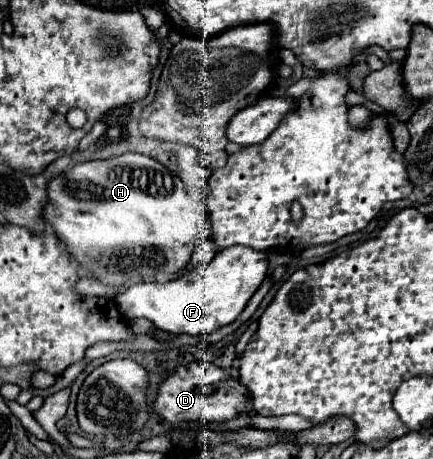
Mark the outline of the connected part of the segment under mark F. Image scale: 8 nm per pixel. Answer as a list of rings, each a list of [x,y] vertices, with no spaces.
[[[231,246],[227,250],[221,250],[209,266],[197,268],[195,274],[185,274],[185,276],[171,280],[171,282],[165,282],[165,284],[159,284],[159,282],[133,284],[123,294],[115,296],[115,304],[119,306],[119,310],[123,312],[123,316],[127,320],[147,318],[163,332],[171,332],[171,334],[211,334],[211,332],[231,324],[243,312],[249,298],[255,294],[255,290],[265,280],[267,268],[269,268],[269,260],[267,260],[265,252],[259,252],[259,250],[253,250],[253,248],[247,248],[247,246]]]

